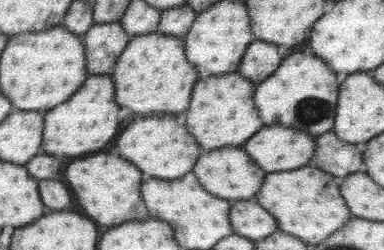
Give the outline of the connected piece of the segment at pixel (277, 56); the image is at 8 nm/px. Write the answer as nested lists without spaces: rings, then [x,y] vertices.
[[[255,39],[246,47],[237,73],[259,84],[279,67],[283,58],[283,50],[274,43]]]

